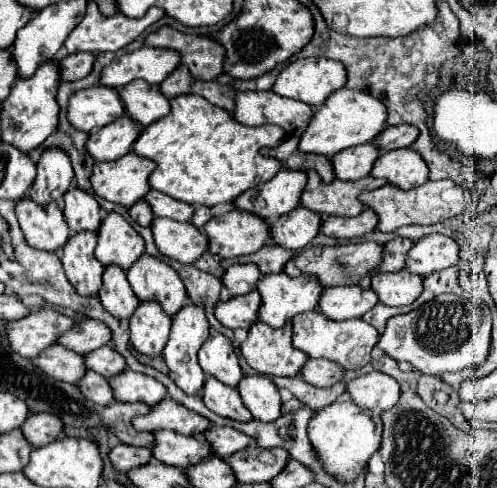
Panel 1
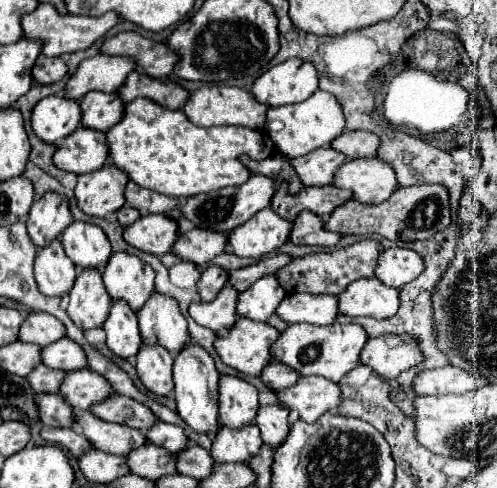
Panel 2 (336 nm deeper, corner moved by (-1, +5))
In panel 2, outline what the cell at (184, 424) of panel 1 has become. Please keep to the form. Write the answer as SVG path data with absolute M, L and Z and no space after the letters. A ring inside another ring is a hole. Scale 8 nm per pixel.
M112 394L108 400L92 406L90 410L100 420L127 424L132 428L140 428L142 432L148 432L158 422L158 418L148 406L136 400L130 400L128 396L120 396L120 394Z

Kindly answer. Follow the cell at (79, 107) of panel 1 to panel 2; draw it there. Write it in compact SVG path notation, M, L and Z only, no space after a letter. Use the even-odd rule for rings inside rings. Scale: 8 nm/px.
M48 96L40 100L32 112L32 130L44 142L56 144L80 126L82 110L76 100L64 96Z

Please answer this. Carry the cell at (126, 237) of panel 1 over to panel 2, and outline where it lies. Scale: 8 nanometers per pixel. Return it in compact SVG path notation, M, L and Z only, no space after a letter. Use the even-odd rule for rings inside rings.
M114 252L102 268L102 278L108 294L114 300L126 300L134 312L154 290L154 270L130 252Z

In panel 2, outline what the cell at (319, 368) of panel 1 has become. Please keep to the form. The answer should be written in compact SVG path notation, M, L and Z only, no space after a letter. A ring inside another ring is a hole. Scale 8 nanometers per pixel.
M272 360L272 362L264 368L264 372L262 372L260 378L264 380L266 386L270 386L270 388L276 390L276 392L280 392L280 390L286 390L286 388L294 386L294 384L302 378L302 374L296 372L294 368L286 366L286 364L282 364L282 362Z

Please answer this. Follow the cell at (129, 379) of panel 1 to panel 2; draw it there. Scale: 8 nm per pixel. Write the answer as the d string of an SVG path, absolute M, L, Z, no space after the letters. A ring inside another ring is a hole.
M82 368L66 374L60 386L60 394L76 410L90 410L94 404L110 398L114 394L114 388L98 372L92 372L90 368Z

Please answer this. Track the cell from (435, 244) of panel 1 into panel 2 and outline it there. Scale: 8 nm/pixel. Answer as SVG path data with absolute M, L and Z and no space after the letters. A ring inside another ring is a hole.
M388 248L378 258L376 278L380 278L384 284L402 288L404 284L412 282L424 272L424 258L410 250L410 248Z

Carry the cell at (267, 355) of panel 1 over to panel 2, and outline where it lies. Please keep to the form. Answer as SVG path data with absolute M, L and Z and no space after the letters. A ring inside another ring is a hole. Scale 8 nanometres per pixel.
M238 318L226 338L214 342L224 364L248 376L260 376L270 364L270 346L278 340L280 332L266 322Z

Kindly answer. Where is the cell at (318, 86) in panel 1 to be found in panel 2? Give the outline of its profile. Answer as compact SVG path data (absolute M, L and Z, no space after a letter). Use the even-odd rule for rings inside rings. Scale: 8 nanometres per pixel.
M290 58L266 70L252 84L256 100L268 106L296 104L310 98L318 90L318 70L300 58Z

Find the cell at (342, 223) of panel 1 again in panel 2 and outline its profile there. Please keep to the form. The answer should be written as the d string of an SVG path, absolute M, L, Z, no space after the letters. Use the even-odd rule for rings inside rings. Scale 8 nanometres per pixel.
M302 212L294 220L292 242L294 244L312 244L312 246L334 246L342 238L340 232L330 232L324 228L324 222L314 212Z

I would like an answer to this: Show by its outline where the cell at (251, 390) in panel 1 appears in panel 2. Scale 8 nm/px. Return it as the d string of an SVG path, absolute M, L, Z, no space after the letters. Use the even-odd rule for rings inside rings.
M280 402L266 404L256 414L256 424L262 432L264 444L278 446L288 436L288 408Z

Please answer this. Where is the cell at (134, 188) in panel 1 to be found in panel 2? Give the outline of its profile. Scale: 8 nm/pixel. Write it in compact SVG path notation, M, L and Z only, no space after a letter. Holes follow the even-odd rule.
M104 164L96 172L80 174L74 188L78 206L90 216L106 216L122 208L128 176L114 164Z

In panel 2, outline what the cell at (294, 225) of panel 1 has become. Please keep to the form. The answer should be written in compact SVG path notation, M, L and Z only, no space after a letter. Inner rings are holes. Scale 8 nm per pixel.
M272 208L260 210L248 224L240 224L230 232L228 244L232 252L242 258L262 258L288 242L292 222L278 216Z

